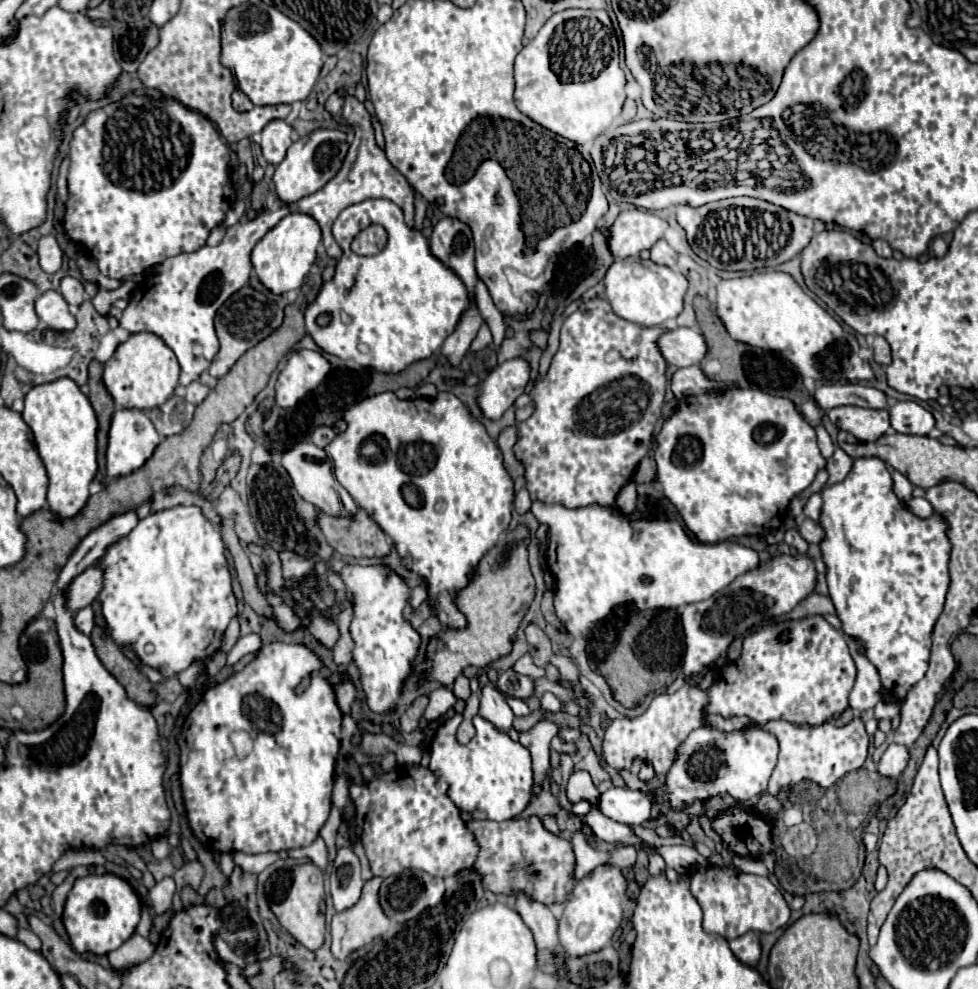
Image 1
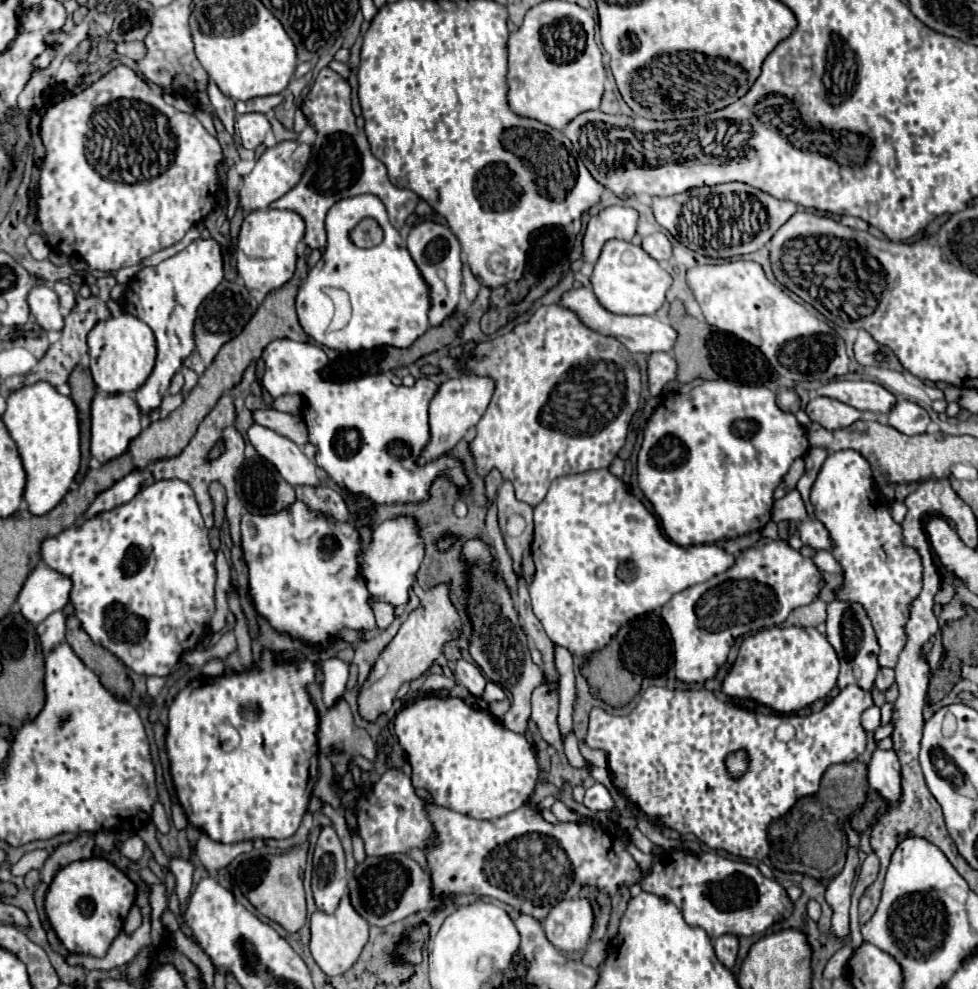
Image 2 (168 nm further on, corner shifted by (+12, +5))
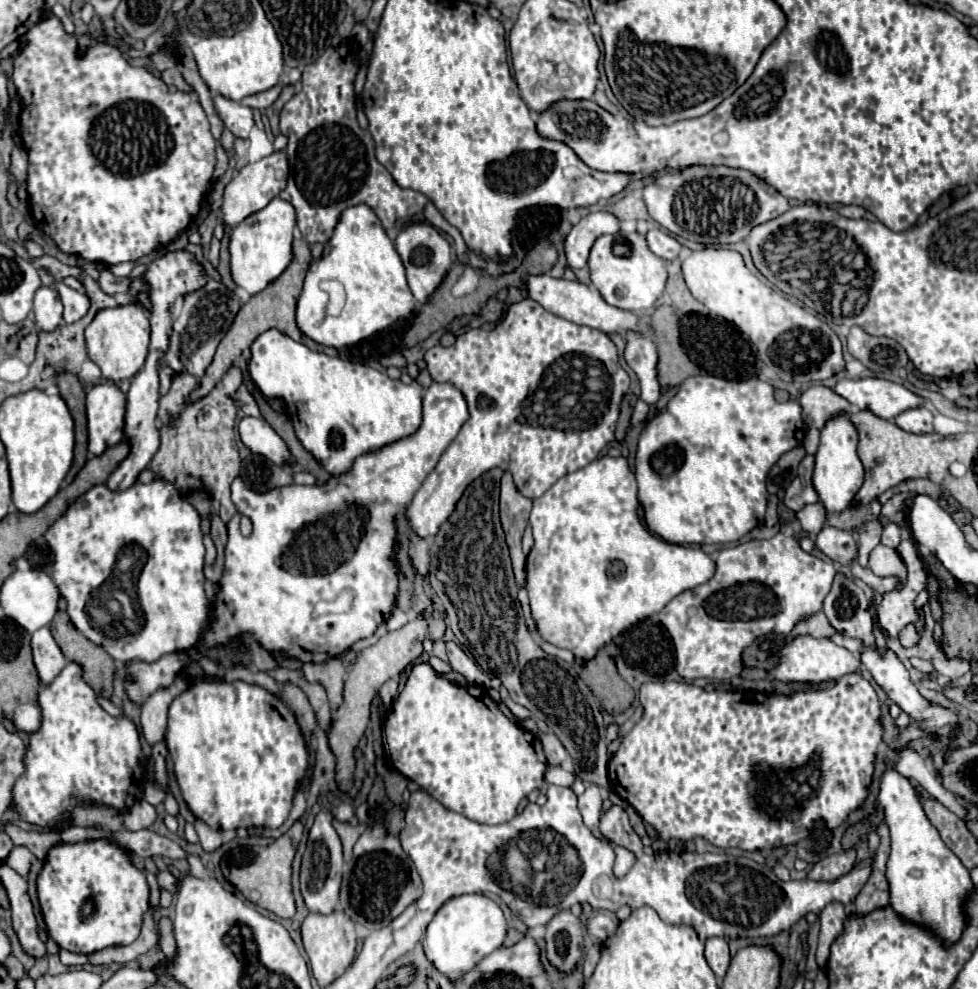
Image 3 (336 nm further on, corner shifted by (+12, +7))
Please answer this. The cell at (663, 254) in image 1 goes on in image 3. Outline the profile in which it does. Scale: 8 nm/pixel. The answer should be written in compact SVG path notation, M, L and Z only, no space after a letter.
M650 229L646 239L648 239L650 251L654 255L658 255L660 259L676 259L682 249L682 245L670 233L666 233L662 229Z

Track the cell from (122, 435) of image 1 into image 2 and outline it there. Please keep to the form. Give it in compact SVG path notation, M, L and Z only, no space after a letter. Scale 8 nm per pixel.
M96 395L92 401L92 457L102 465L124 455L130 441L142 431L142 413L138 403L130 395Z

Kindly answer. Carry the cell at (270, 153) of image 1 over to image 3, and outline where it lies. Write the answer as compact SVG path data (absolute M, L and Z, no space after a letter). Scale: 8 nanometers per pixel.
M218 93L212 95L214 101L214 109L218 113L218 117L222 119L224 127L234 135L234 137L242 137L246 139L252 125L254 125L254 117L252 117L252 109L244 107L236 101L230 101Z

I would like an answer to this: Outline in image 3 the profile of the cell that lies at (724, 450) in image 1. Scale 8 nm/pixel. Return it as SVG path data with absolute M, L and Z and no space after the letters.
M694 375L688 377L686 381L680 383L678 393L668 401L666 409L656 413L648 425L644 427L640 439L638 439L638 449L636 449L636 481L638 481L638 501L644 509L644 523L646 527L660 535L668 543L676 545L704 545L704 543L732 543L744 537L750 529L756 525L764 523L764 511L766 511L766 477L772 465L778 461L778 457L796 445L802 443L804 439L804 423L800 415L800 405L796 401L786 401L778 403L774 399L774 387L770 383L764 383L760 379L746 379L746 381L728 381L722 377L714 375Z

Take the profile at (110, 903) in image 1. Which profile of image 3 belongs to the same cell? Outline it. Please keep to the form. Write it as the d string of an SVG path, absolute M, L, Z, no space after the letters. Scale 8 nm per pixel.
M88 839L88 841L78 841L78 843L58 843L54 847L50 847L50 851L46 853L46 859L44 859L44 867L42 871L38 873L38 901L40 901L40 907L42 907L42 915L44 915L44 923L48 927L48 935L60 945L60 949L66 949L66 951L72 951L72 953L84 953L84 955L90 955L94 951L100 951L100 949L106 949L106 947L118 947L118 945L130 945L138 933L140 933L140 927L142 927L142 919L150 907L148 903L148 883L146 883L146 873L140 871L132 859L130 859L130 853L120 847L114 839Z

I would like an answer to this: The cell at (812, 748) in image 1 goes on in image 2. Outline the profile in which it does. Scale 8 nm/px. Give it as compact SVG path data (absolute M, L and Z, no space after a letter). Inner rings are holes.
M848 685L846 689L842 689L834 699L832 703L828 703L822 711L818 713L810 713L806 717L800 717L800 715L778 715L778 713L770 713L770 715L762 715L762 713L754 713L754 711L746 711L746 709L740 709L740 707L734 707L732 703L728 701L720 701L712 691L706 691L706 689L686 689L686 691L680 691L680 689L666 689L666 687L648 687L640 699L640 703L632 709L632 713L628 715L610 715L606 713L604 709L592 709L590 713L590 727L588 727L588 735L586 735L586 745L590 749L602 749L606 751L608 755L608 769L612 771L612 777L614 777L614 783L616 787L634 803L638 805L648 817L652 819L660 819L664 825L676 829L678 833L694 833L700 841L704 841L710 849L722 849L730 855L736 855L736 857L746 857L746 859L764 859L770 851L770 843L768 843L768 835L766 835L766 827L786 815L790 811L790 807L800 799L800 797L806 797L806 795L814 795L818 791L818 785L820 785L820 777L822 773L826 771L826 767L834 765L834 763L844 763L844 761L854 761L856 757L860 757L866 749L866 731L862 729L860 725L860 715L864 709L872 707L872 697L870 697L870 691L864 691L856 685ZM780 723L790 723L794 729L796 729L796 735L794 739L790 739L788 743L784 741L778 741L776 739L776 727ZM736 749L746 749L748 755L750 755L750 767L748 771L744 773L744 777L740 779L730 779L726 767L724 767L724 759L728 753L736 751Z

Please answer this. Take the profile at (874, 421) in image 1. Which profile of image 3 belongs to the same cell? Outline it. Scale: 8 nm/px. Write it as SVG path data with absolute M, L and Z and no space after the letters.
M824 385L808 387L800 395L800 407L802 407L804 423L816 429L822 429L824 423L840 411L850 413L850 403L846 399L840 399L840 395L836 395L830 387Z

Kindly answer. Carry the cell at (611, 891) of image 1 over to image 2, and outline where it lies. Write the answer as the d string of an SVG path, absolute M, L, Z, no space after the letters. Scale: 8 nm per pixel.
M586 897L560 901L544 919L548 941L560 951L584 951L594 925L594 911Z

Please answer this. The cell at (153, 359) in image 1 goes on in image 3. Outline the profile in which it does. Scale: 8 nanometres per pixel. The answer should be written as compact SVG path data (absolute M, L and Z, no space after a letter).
M134 303L102 309L86 327L88 357L102 369L102 377L112 379L112 381L130 379L140 371L148 355L148 343L150 343L148 315L142 307Z

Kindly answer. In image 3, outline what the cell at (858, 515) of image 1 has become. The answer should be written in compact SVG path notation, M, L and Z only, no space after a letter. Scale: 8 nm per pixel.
M836 415L836 419L828 419L828 423L820 431L820 447L816 451L816 467L814 467L814 489L824 503L826 511L844 511L852 505L856 491L864 481L864 467L856 453L858 431L848 415Z

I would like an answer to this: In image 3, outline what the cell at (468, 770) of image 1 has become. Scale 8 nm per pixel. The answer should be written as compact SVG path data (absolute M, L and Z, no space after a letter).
M416 663L412 667L404 689L382 723L382 743L390 767L398 769L406 779L426 789L450 811L462 813L478 823L498 825L510 821L516 815L518 803L528 797L528 793L544 785L546 757L542 753L540 739L510 721L486 689L476 685L454 685L436 673L430 663Z

